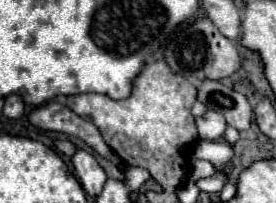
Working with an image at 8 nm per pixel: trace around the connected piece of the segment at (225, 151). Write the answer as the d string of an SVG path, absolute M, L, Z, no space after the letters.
M200 140L196 144L196 150L194 150L194 158L202 158L202 160L208 160L214 164L216 170L222 170L226 168L232 158L234 158L234 150L230 144L222 144L222 142L206 142L206 140Z

